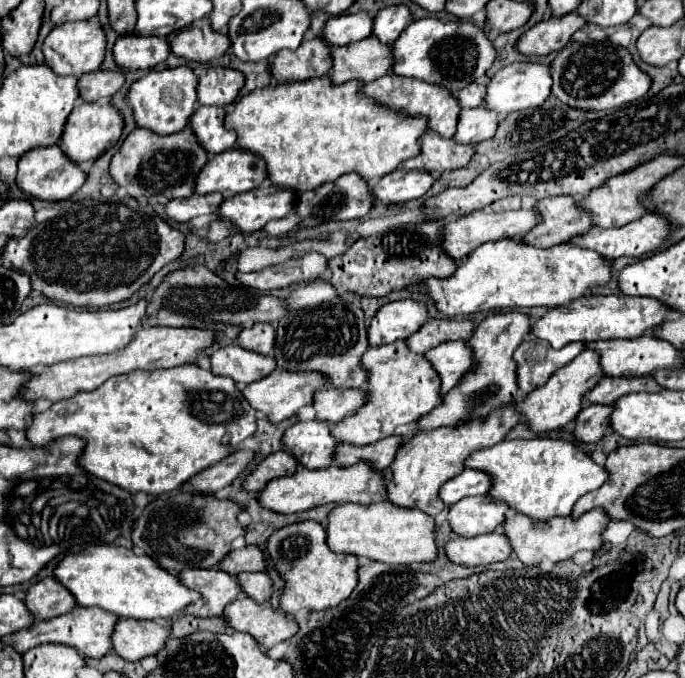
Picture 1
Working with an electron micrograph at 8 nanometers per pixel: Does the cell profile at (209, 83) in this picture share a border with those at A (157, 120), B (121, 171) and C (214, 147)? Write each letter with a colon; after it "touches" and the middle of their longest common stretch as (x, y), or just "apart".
A: touches (196, 91)
B: apart
C: touches (210, 105)

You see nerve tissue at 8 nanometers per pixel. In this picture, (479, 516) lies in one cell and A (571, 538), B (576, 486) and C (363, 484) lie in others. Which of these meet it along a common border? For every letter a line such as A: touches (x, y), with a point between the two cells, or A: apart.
A: touches (505, 519)
B: touches (499, 499)
C: apart

